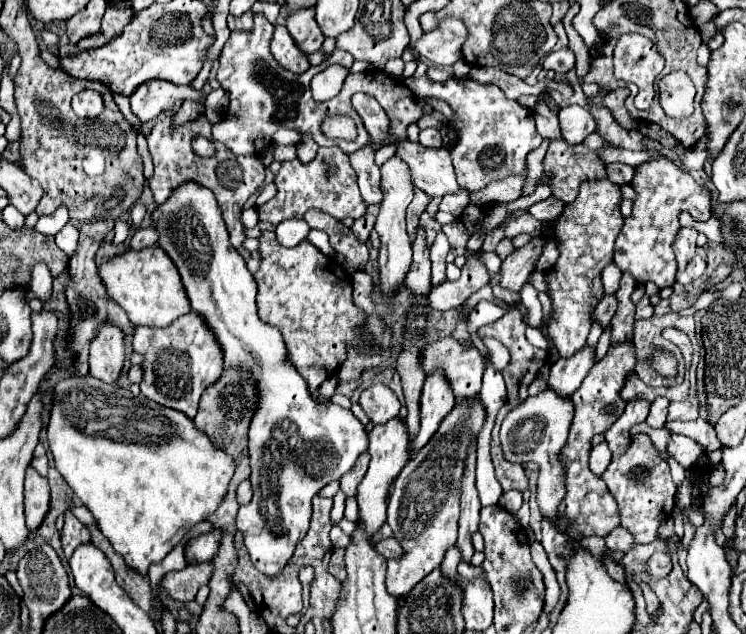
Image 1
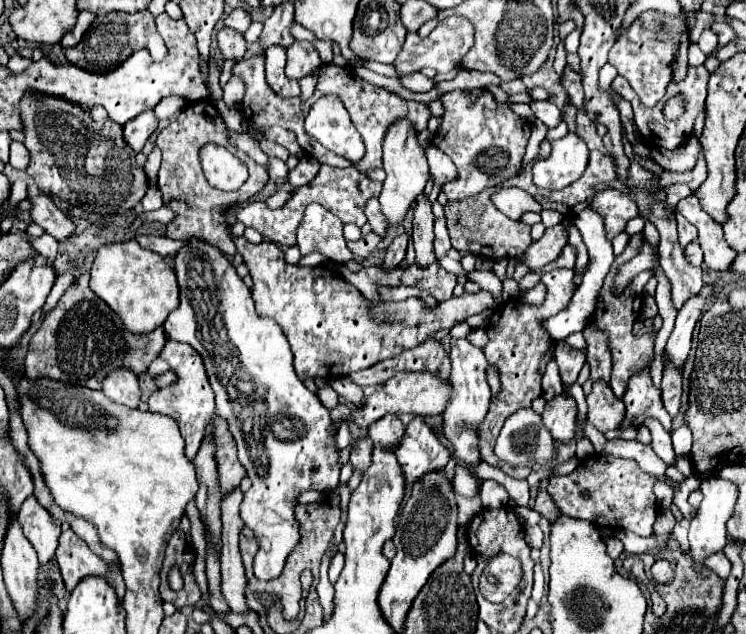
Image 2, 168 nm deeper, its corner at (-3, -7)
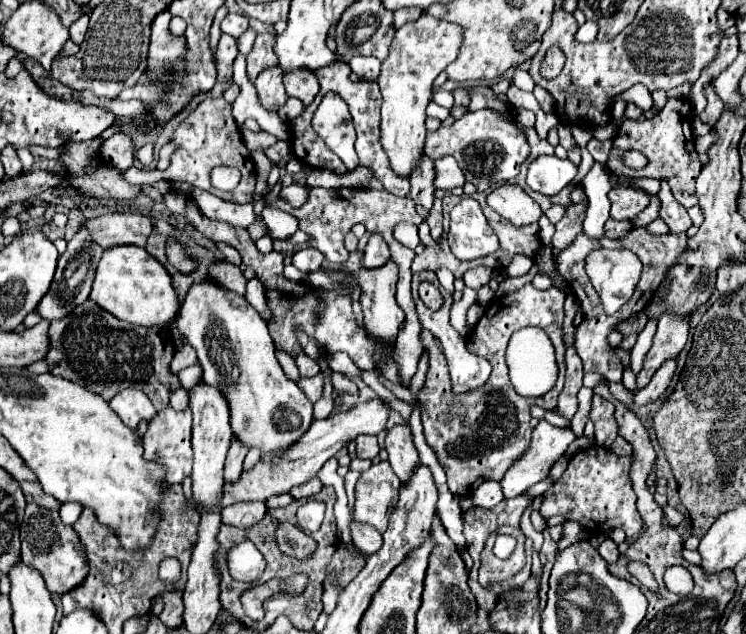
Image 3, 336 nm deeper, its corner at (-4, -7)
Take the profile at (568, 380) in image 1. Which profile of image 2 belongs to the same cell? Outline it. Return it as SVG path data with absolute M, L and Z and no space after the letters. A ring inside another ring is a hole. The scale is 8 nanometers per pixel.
M563 393L545 405L541 419L553 441L571 441L575 437L575 415L577 403Z

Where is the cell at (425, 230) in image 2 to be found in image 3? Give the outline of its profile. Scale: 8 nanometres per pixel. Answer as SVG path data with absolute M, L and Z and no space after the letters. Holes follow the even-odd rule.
M426 155L422 157L420 167L410 175L410 197L416 203L416 211L422 219L426 219L426 213L430 213L432 203L434 203L434 163Z

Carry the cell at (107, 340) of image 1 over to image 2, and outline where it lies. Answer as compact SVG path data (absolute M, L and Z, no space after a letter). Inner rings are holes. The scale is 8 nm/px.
M117 369L117 373L111 373L105 379L103 393L113 403L127 405L129 409L137 409L139 401L141 401L141 389L139 389L137 377L133 377L133 373L129 373L129 369L127 371Z

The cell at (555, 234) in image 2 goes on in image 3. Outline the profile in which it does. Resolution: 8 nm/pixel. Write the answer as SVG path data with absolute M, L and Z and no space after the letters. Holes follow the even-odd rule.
M578 203L578 205L572 205L566 209L566 215L564 215L564 219L560 219L556 223L556 231L552 237L554 253L560 253L562 249L566 249L576 239L576 235L582 233L584 213L586 213L586 203Z

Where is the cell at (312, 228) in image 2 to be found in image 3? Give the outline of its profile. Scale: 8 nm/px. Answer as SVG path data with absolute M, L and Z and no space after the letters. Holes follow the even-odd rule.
M302 249L302 251L296 251L292 255L292 263L304 271L304 273L310 273L314 269L318 269L322 263L324 263L324 253L318 251L318 249Z

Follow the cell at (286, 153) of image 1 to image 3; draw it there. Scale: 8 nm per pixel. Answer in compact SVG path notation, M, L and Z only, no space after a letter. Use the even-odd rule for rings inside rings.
M276 141L274 145L270 145L266 151L266 157L272 161L272 163L282 163L282 161L290 161L294 157L292 149L290 149L290 143L288 141Z

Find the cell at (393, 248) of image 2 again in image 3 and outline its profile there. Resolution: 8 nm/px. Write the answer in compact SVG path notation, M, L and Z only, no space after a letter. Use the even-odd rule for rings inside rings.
M390 259L382 269L360 269L356 271L356 277L360 279L362 287L362 311L364 311L364 323L368 333L384 343L394 341L398 335L400 325L404 323L404 311L398 307L394 293L396 293L396 281L398 281L398 265Z

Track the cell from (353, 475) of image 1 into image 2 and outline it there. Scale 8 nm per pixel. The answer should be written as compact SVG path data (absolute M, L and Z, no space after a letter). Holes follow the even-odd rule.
M365 437L365 439L361 439L359 443L355 443L353 447L351 447L351 465L355 467L355 469L361 469L361 471L365 471L367 467L369 467L369 461L371 461L371 453L373 453L373 441L369 439L369 437Z

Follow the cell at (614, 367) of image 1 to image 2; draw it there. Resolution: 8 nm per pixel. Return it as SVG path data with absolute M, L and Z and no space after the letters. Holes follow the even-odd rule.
M605 381L593 383L593 391L587 395L587 405L587 419L601 433L617 429L625 417L625 405L621 405Z

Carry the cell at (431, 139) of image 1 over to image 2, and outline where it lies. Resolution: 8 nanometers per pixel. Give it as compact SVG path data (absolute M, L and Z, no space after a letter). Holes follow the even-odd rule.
M427 145L427 159L429 159L431 175L433 175L433 189L429 193L429 199L433 203L437 199L437 195L441 193L443 185L457 179L457 167L445 153L437 151L433 145Z

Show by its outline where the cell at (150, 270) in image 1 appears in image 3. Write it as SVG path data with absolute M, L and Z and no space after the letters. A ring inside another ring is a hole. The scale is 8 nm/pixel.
M116 245L104 251L96 269L90 299L118 319L142 327L168 325L180 309L180 299L170 273L146 249L134 245Z

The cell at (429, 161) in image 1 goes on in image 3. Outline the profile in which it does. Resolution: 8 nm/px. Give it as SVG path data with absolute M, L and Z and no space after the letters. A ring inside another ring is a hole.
M372 233L370 241L368 241L366 249L364 249L362 267L374 269L374 267L384 265L388 259L390 259L390 247L388 247L388 243L384 241L384 237L380 233Z

